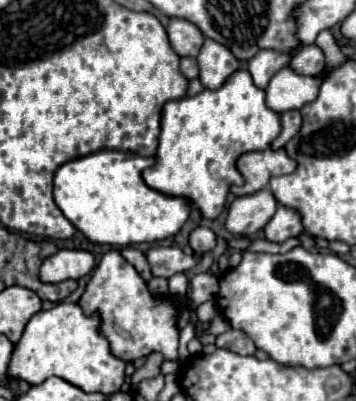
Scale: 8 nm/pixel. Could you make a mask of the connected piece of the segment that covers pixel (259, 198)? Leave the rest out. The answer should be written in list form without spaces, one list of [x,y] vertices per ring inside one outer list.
[[[260,189],[258,193],[236,197],[228,209],[226,229],[232,235],[252,237],[270,221],[270,217],[276,213],[276,207],[278,203],[268,189]]]

